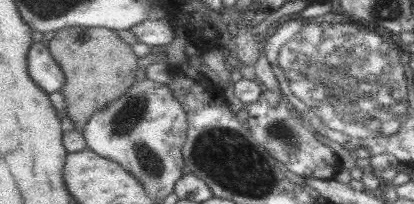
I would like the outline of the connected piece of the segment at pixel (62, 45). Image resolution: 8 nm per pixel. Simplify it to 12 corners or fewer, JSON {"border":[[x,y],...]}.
{"border":[[111,29],[56,30],[61,115],[81,132],[132,86],[138,59]]}

